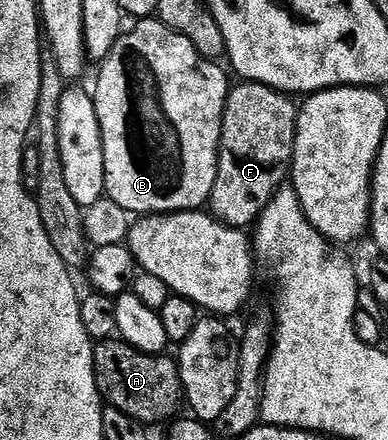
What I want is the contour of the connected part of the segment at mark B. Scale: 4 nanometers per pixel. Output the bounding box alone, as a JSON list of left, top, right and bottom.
[92,17,231,216]

